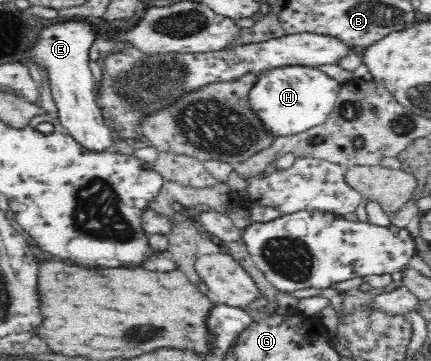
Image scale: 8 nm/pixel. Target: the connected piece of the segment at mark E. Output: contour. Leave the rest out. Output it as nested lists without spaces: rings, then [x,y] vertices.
[[[62,20],[46,24],[39,32],[39,40],[26,53],[26,61],[47,70],[49,88],[63,128],[87,151],[107,152],[113,149],[115,134],[102,117],[95,101],[95,79],[89,68],[89,49],[95,41],[95,27],[87,21]]]

